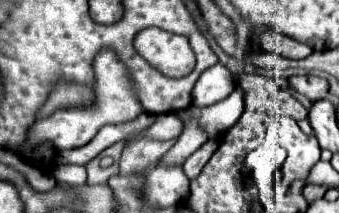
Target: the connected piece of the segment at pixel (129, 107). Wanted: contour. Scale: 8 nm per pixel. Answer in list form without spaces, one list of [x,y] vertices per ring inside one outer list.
[[[102,50],[94,60],[94,72],[96,72],[96,102],[94,108],[68,108],[64,112],[54,112],[54,116],[38,120],[30,130],[30,142],[44,142],[50,140],[58,150],[70,150],[80,148],[88,144],[94,134],[106,126],[106,124],[122,124],[136,120],[136,116],[142,112],[134,92],[130,78],[126,74],[126,68],[118,60],[118,56],[112,50]]]

